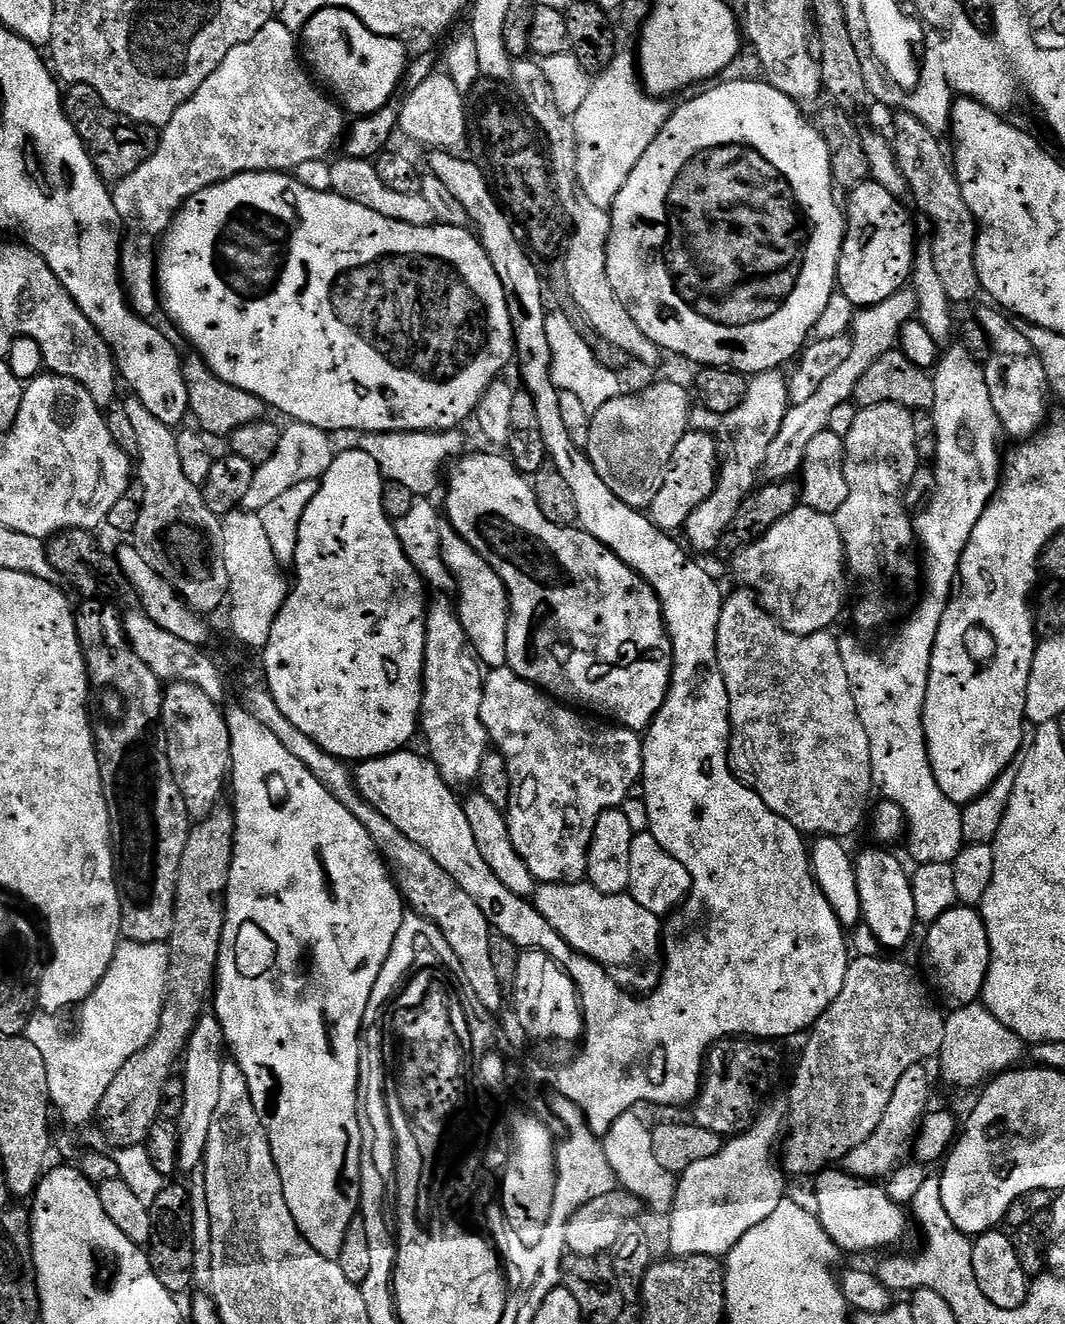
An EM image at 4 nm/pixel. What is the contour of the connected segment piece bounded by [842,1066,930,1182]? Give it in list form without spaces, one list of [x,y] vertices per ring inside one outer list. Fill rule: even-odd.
[[[924,1066],[906,1070],[906,1074],[902,1074],[902,1082],[898,1082],[894,1090],[894,1098],[890,1098],[890,1106],[886,1106],[886,1114],[882,1114],[882,1122],[878,1130],[874,1130],[874,1134],[870,1134],[870,1138],[866,1138],[862,1146],[858,1146],[849,1156],[844,1157],[843,1167],[850,1175],[858,1176],[861,1180],[876,1182],[881,1178],[891,1176],[905,1159],[904,1151],[907,1148],[909,1151],[910,1137],[920,1121],[924,1119],[929,1108],[927,1070]]]

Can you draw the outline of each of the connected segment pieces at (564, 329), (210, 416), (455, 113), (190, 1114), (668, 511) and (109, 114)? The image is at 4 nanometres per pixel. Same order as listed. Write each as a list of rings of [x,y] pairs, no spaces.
[[[559,310],[549,311],[546,318],[546,338],[550,338],[550,354],[552,355],[552,377],[556,382],[556,387],[561,392],[569,392],[576,395],[582,401],[582,406],[589,410],[601,408],[606,402],[610,402],[615,396],[621,395],[621,377],[617,373],[611,372],[582,342],[582,334],[574,330],[570,318]]]
[[[199,354],[191,355],[183,357],[180,369],[188,391],[188,411],[191,419],[197,420],[195,423],[198,425],[199,431],[209,437],[224,436],[224,438],[228,438],[231,437],[234,430],[238,430],[242,426],[250,426],[250,422],[265,419],[266,405],[262,402],[262,398],[258,398],[246,390],[238,390],[238,386],[230,386],[230,382],[222,382],[222,378],[218,378],[218,374],[214,374],[214,370],[210,370],[208,363]]]
[[[433,74],[422,86],[406,96],[400,106],[399,131],[405,132],[416,144],[425,144],[428,150],[456,150],[460,143],[465,143],[468,135],[468,110],[465,93],[454,86],[447,74]]]
[[[205,1014],[194,1026],[188,1047],[182,1057],[182,1077],[185,1084],[182,1114],[178,1121],[178,1169],[189,1174],[204,1163],[206,1142],[210,1138],[210,1122],[214,1122],[214,1109],[218,1107],[218,1094],[222,1090],[222,1066],[226,1060],[224,1031],[215,1014]]]
[[[690,430],[684,435],[682,442],[674,446],[674,454],[670,458],[668,469],[664,471],[662,490],[658,490],[650,509],[650,518],[663,532],[679,533],[685,527],[691,512],[710,498],[715,490],[718,479],[717,442],[715,435],[708,432]]]
[[[67,85],[63,97],[66,118],[70,118],[74,130],[78,130],[78,134],[94,162],[96,173],[109,185],[115,186],[130,174],[134,174],[134,170],[138,170],[138,166],[142,166],[142,162],[146,162],[146,158],[150,158],[154,154],[160,141],[160,132],[151,124],[139,124],[110,110],[110,106],[106,106],[106,102],[102,102],[102,98],[98,94],[98,90],[94,90],[94,86]]]

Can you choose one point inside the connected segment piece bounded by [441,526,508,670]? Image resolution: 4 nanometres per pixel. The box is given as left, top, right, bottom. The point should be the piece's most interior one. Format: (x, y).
(483, 610)

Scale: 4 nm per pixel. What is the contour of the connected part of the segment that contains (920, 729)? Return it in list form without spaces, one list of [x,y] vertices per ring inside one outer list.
[[[948,346],[943,349],[942,355],[936,361],[934,367],[934,375],[932,381],[934,382],[934,406],[930,409],[932,417],[934,418],[934,426],[938,430],[938,450],[936,451],[936,458],[934,461],[934,471],[936,474],[936,493],[932,495],[932,500],[929,502],[927,508],[915,517],[914,527],[916,530],[916,538],[918,541],[919,551],[922,553],[922,592],[925,596],[919,597],[920,605],[916,609],[911,609],[910,615],[899,625],[900,629],[896,632],[896,637],[885,646],[881,652],[864,652],[864,648],[852,636],[839,637],[840,653],[842,654],[842,670],[846,670],[846,678],[850,682],[850,694],[854,694],[854,706],[858,718],[862,718],[862,726],[866,726],[866,738],[870,738],[870,758],[872,759],[872,782],[877,793],[885,800],[894,802],[904,812],[904,822],[906,825],[906,841],[908,840],[908,852],[916,859],[917,865],[926,863],[946,863],[951,864],[953,860],[958,858],[958,854],[964,849],[964,835],[962,834],[962,808],[961,805],[950,802],[950,798],[946,798],[946,794],[942,794],[942,786],[938,786],[938,782],[934,778],[934,770],[930,766],[930,758],[928,757],[928,747],[924,741],[924,703],[926,702],[926,686],[928,685],[928,675],[930,674],[930,658],[934,650],[934,638],[938,634],[938,626],[942,622],[942,614],[946,614],[948,609],[948,601],[954,595],[954,589],[958,584],[958,577],[960,575],[960,559],[966,550],[966,542],[970,542],[970,534],[974,530],[974,526],[978,526],[978,518],[982,518],[982,514],[986,510],[986,506],[991,502],[993,494],[1000,486],[1002,479],[1002,452],[1000,456],[1000,436],[1002,437],[1002,429],[1000,427],[1000,419],[998,414],[994,414],[994,402],[990,402],[990,390],[986,390],[986,378],[984,377],[984,366],[981,361],[978,361],[965,350],[963,346]]]

